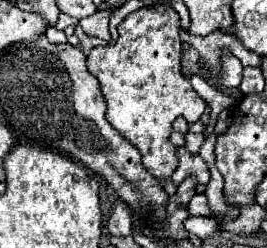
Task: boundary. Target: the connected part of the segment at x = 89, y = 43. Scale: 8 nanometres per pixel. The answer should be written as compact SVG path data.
M80 25L75 27L75 34L80 39L81 43L80 48L84 51L84 54L87 56L89 52L96 46L105 46L108 43L106 41L102 41L101 39L90 37L84 33Z

